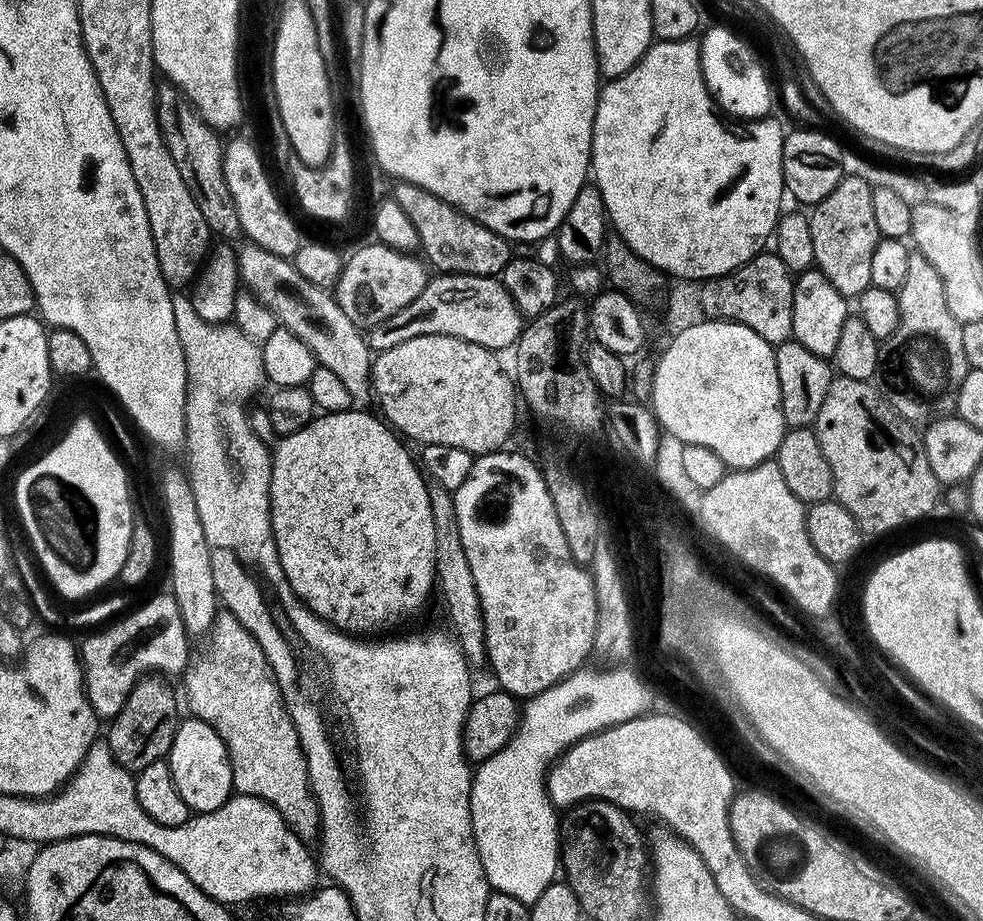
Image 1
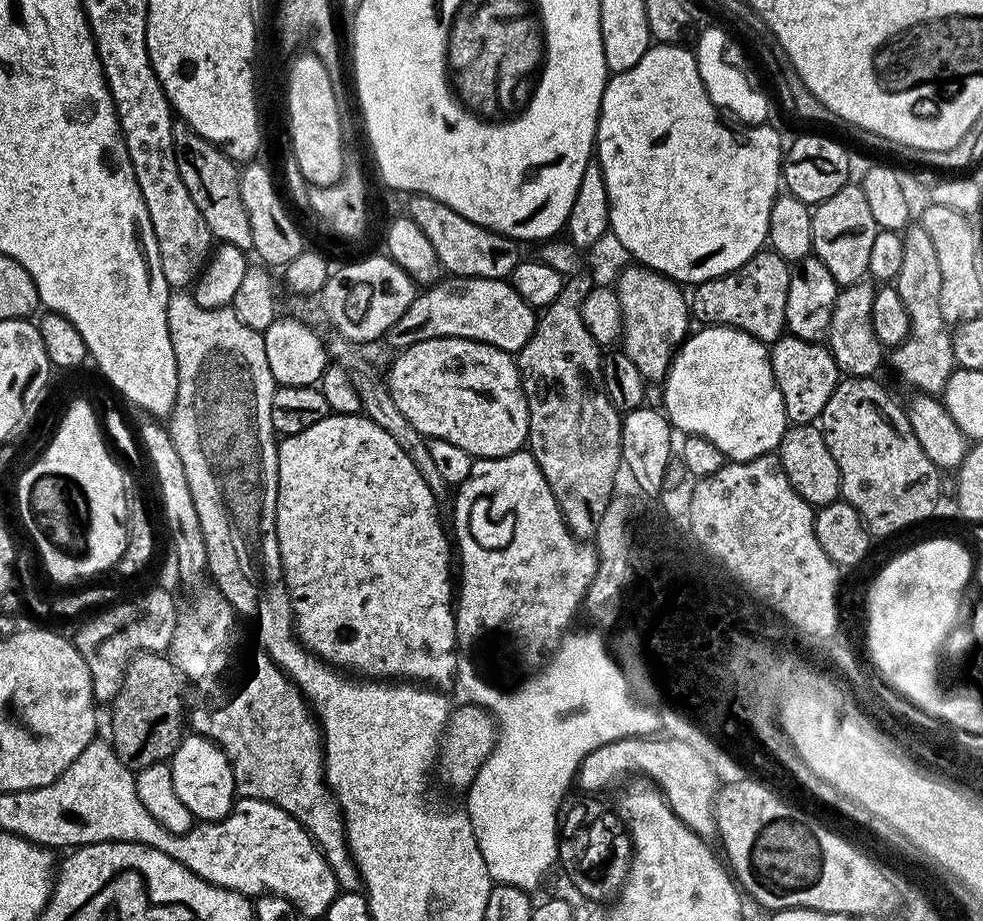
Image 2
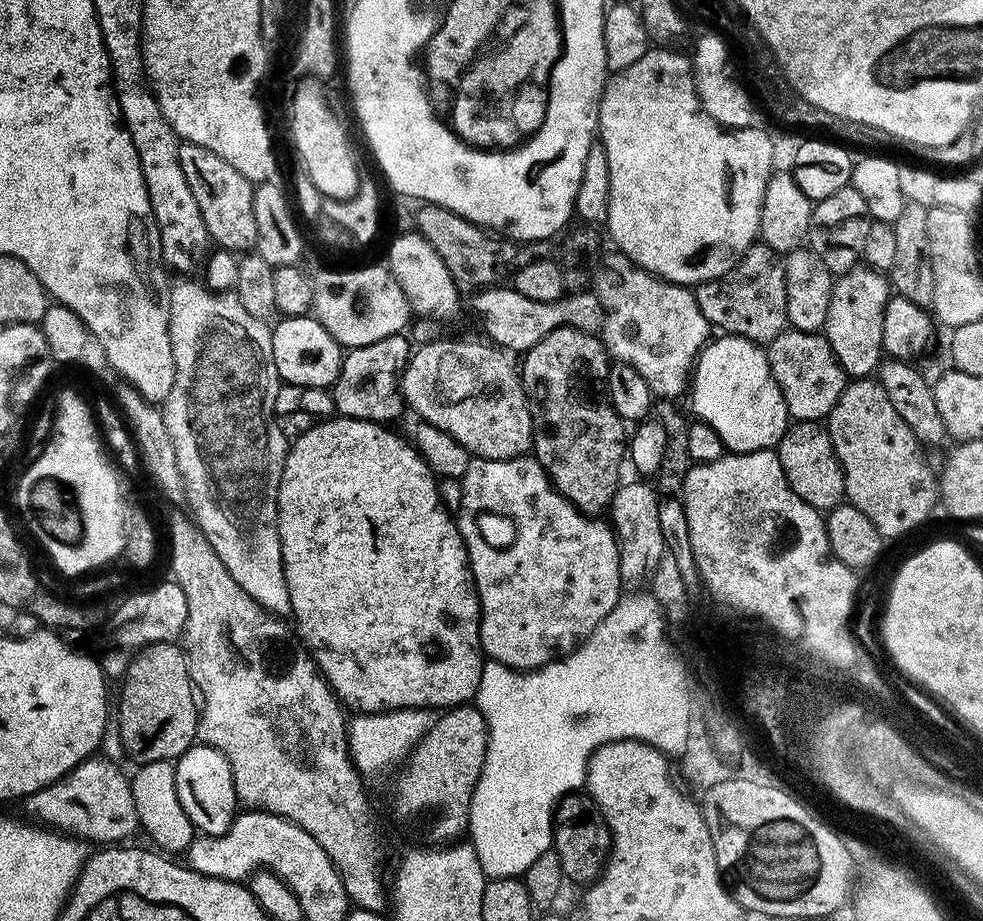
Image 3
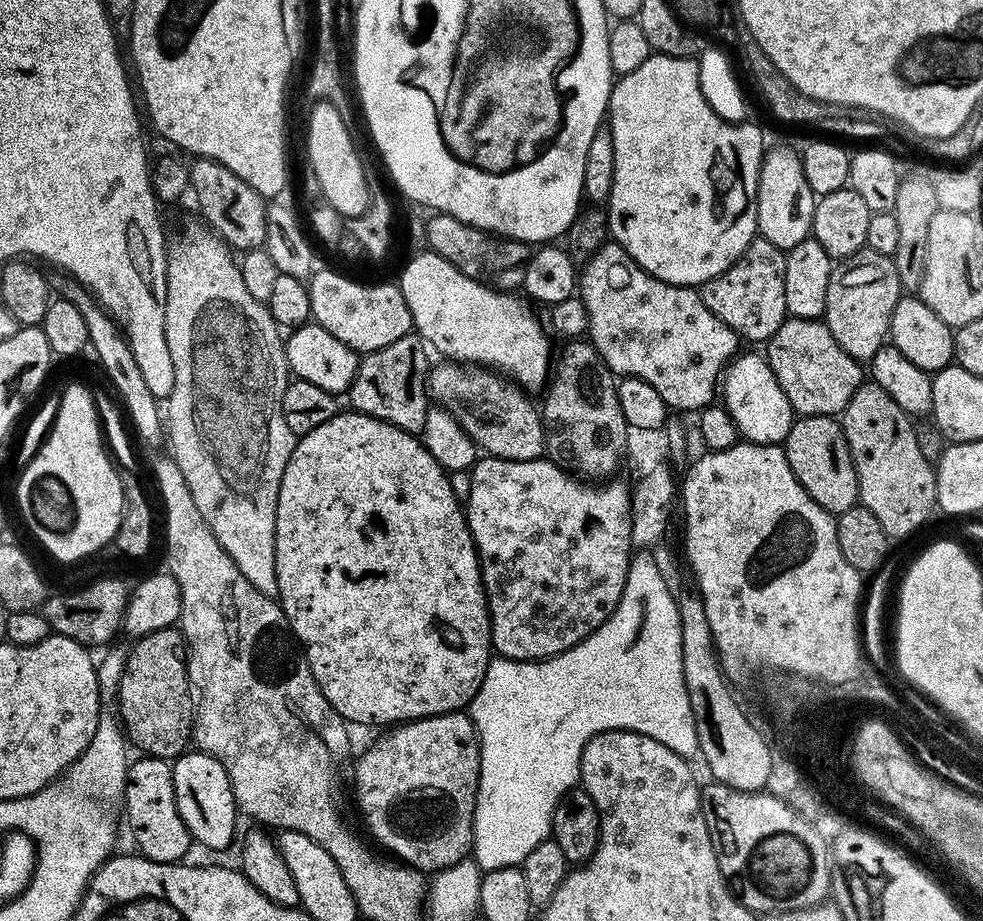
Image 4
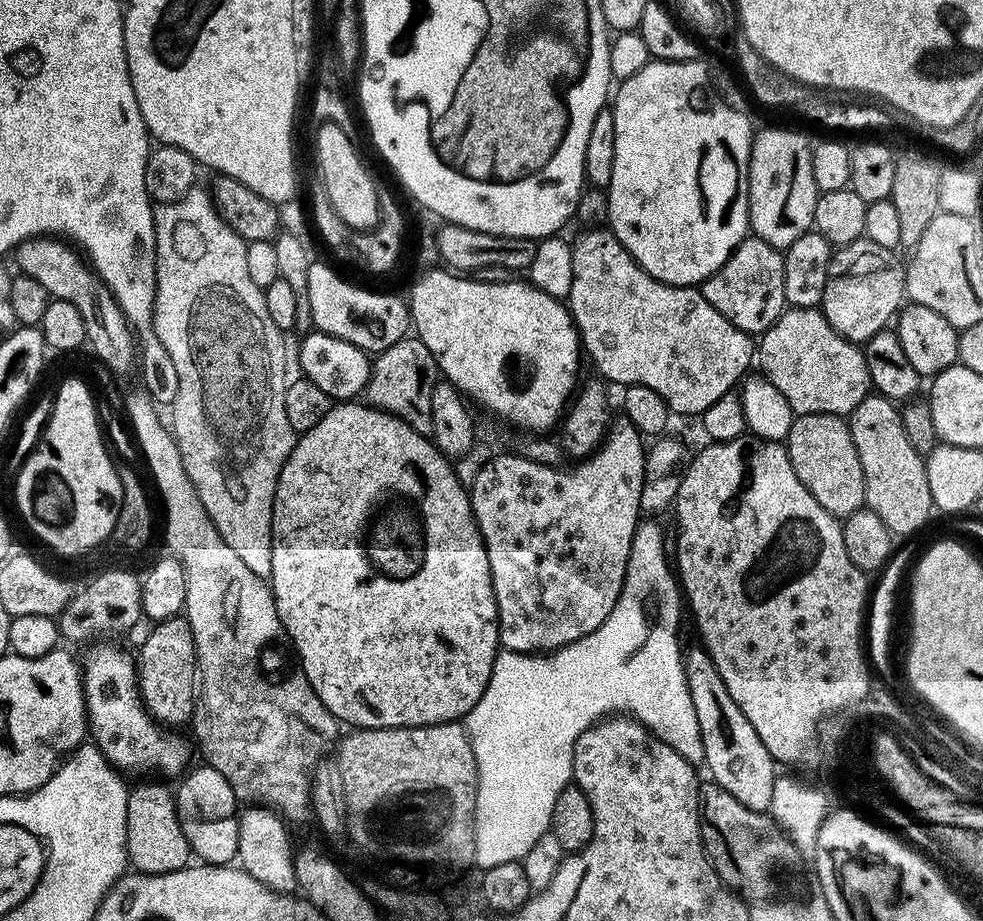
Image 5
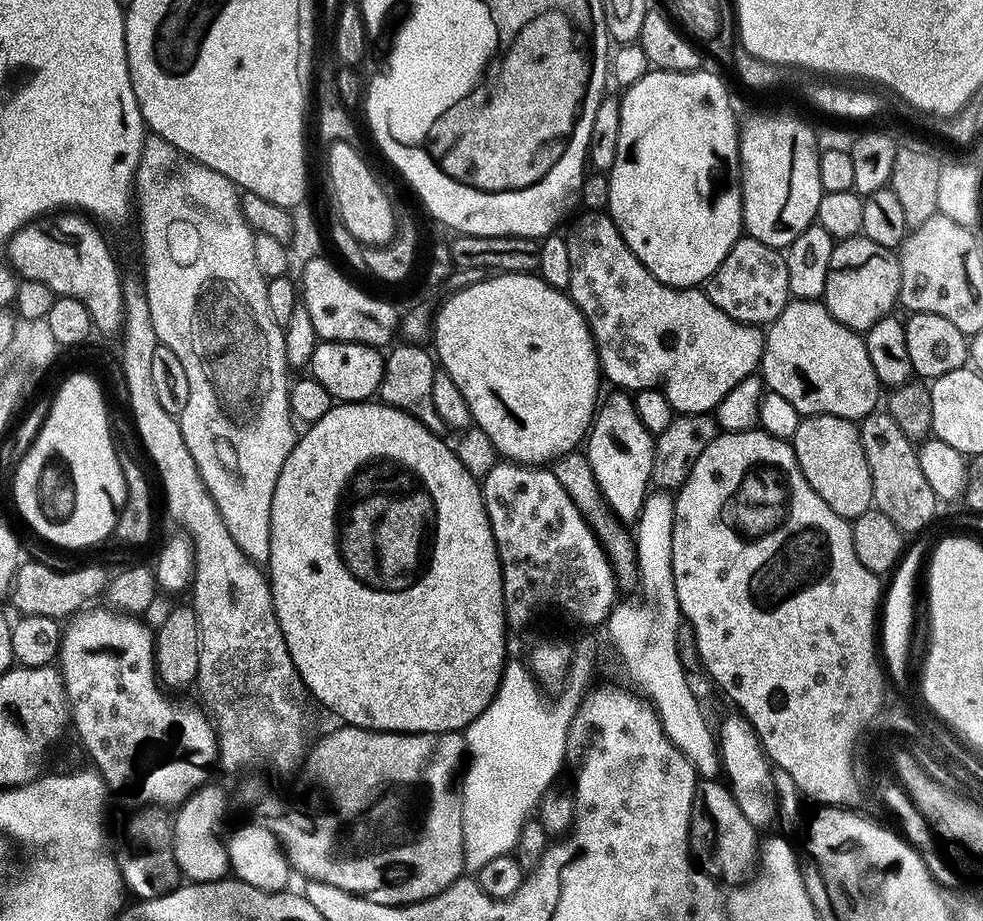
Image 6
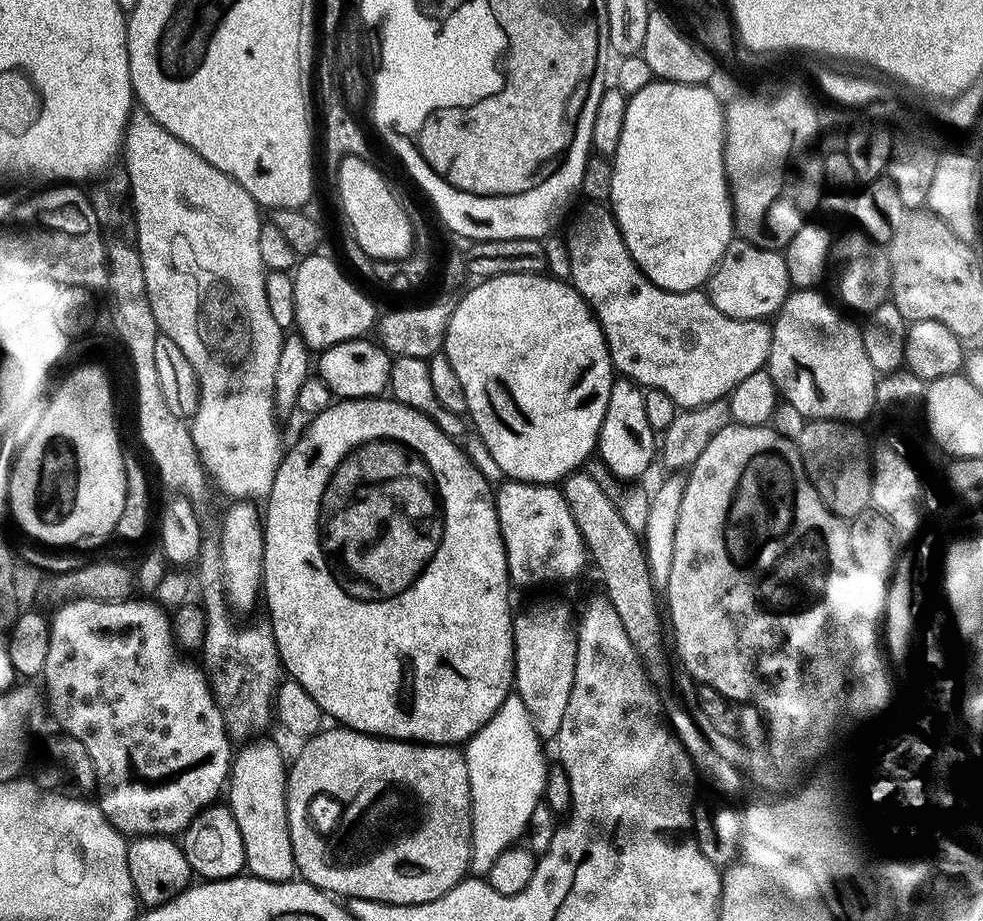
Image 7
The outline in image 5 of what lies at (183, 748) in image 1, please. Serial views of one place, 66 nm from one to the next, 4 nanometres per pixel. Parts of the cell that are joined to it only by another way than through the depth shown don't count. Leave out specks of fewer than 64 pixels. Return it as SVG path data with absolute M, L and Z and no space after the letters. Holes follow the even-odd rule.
M207 766L194 768L174 788L176 813L182 826L182 834L186 834L186 842L193 857L200 856L196 858L205 864L231 865L237 859L238 826L241 821L238 808L236 812L236 795L230 782L226 782L226 778L218 774L218 770Z

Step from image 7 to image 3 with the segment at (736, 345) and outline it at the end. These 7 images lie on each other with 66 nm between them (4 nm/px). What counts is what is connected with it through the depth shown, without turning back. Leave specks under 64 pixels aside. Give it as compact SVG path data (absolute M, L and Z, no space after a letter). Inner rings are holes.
M615 255L605 259L595 271L594 291L604 307L603 344L613 361L636 368L649 384L653 397L679 398L689 391L694 365L710 340L710 325L702 318L702 310L698 310L695 291L639 268L629 256Z

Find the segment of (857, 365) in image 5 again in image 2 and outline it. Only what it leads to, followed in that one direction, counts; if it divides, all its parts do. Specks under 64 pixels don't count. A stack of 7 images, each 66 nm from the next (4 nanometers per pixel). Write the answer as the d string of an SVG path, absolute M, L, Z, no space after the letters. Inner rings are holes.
M785 334L771 345L772 373L778 390L782 394L784 409L788 415L789 425L811 424L819 421L822 406L830 402L836 385L842 379L842 373L832 351L823 343L815 340L803 340L791 334Z

